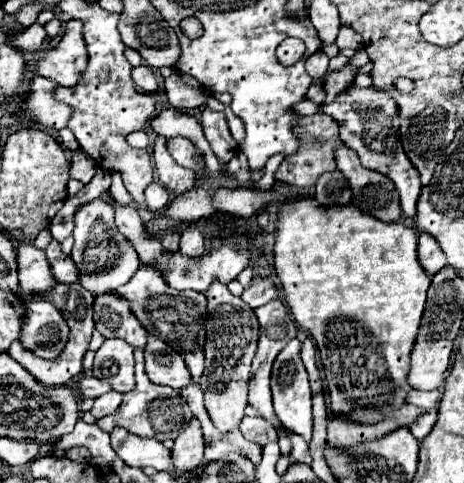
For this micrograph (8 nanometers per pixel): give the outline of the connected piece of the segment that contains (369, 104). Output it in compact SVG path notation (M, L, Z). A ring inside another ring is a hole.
M348 86L330 104L322 104L318 112L330 114L334 118L334 122L338 122L340 140L358 154L364 168L378 170L396 184L396 188L400 192L402 212L406 216L414 216L422 184L420 184L418 170L410 164L408 156L404 154L402 146L398 144L400 118L398 118L398 106L396 106L394 98L384 90L374 90L374 86L368 86L368 88Z

